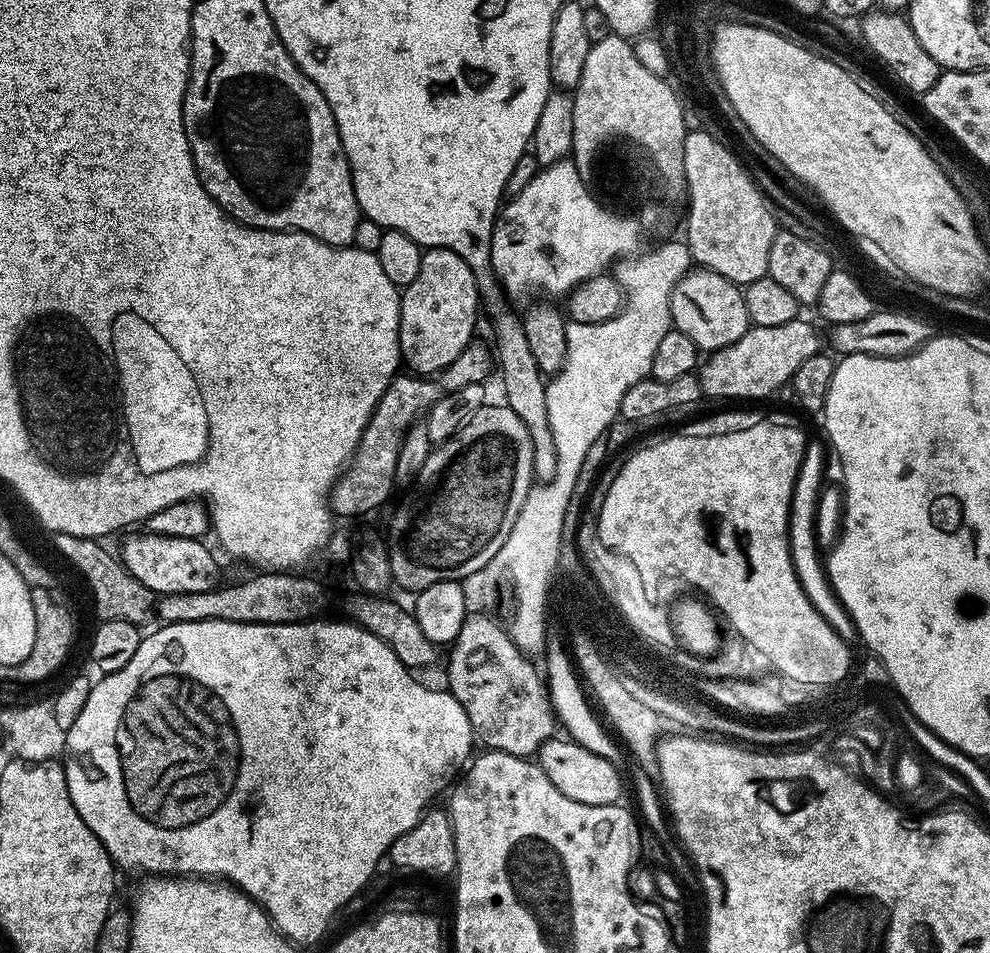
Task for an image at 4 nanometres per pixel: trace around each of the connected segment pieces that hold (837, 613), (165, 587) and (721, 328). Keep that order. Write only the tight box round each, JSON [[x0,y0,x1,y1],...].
[[788,443,857,642],[120,532,221,595],[672,267,750,354]]

